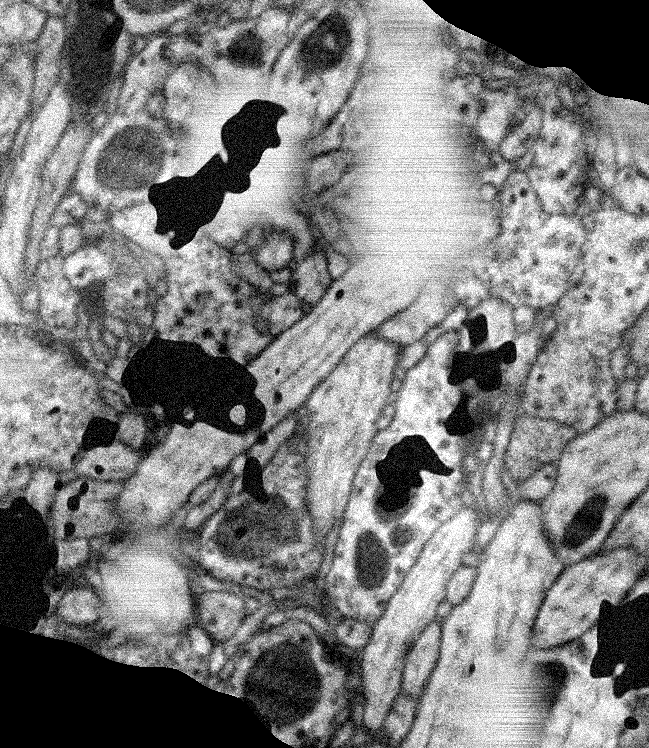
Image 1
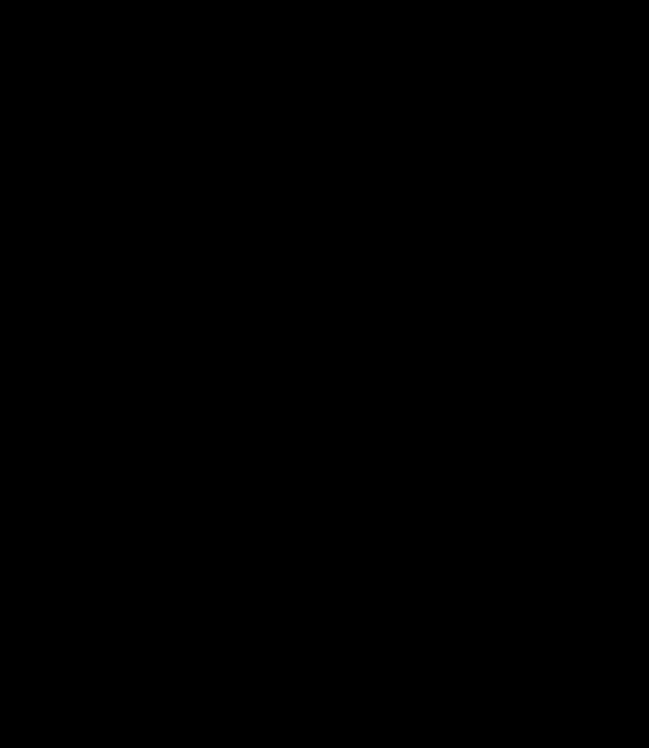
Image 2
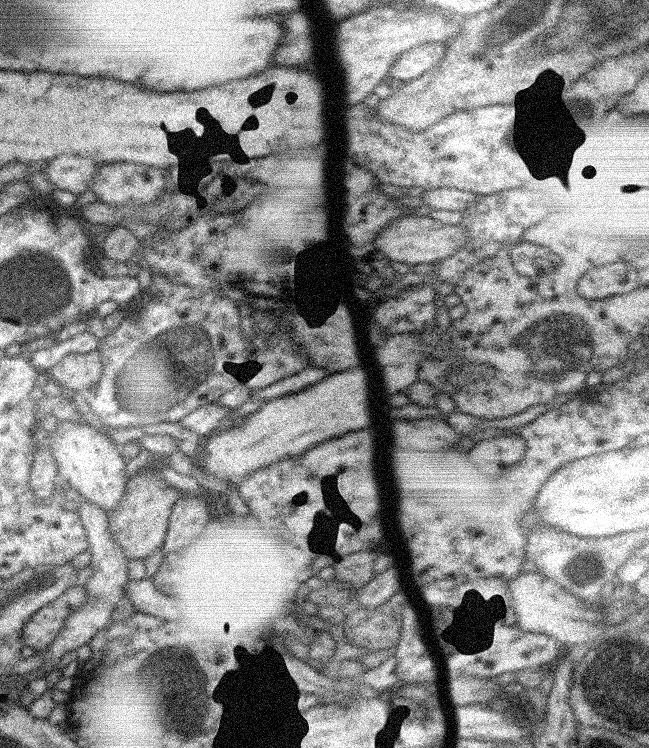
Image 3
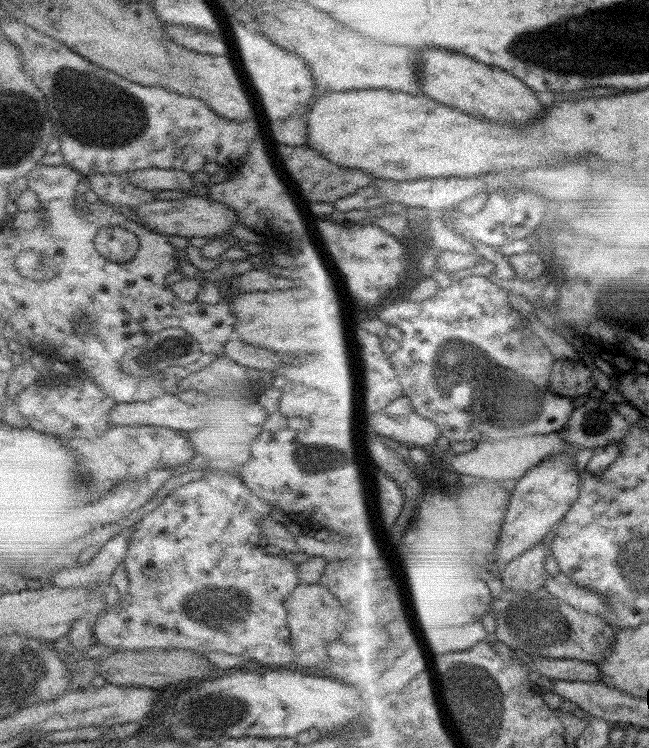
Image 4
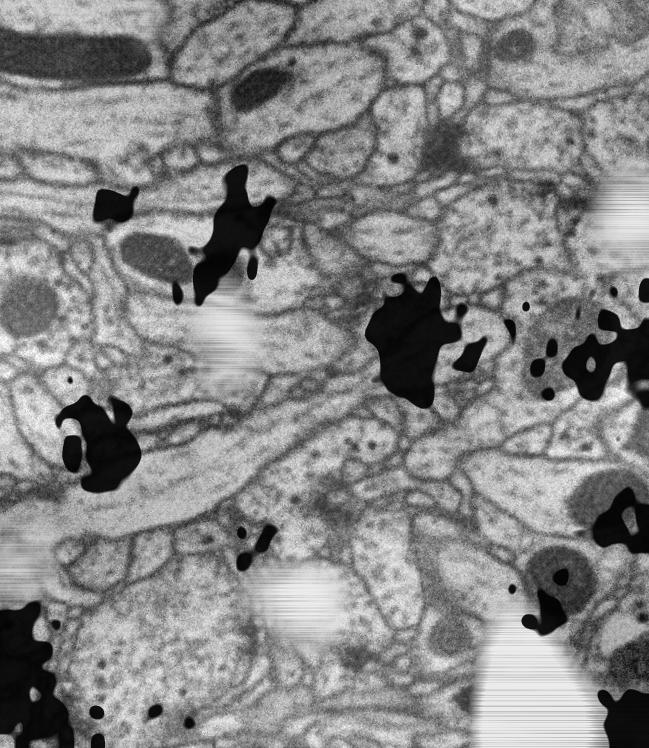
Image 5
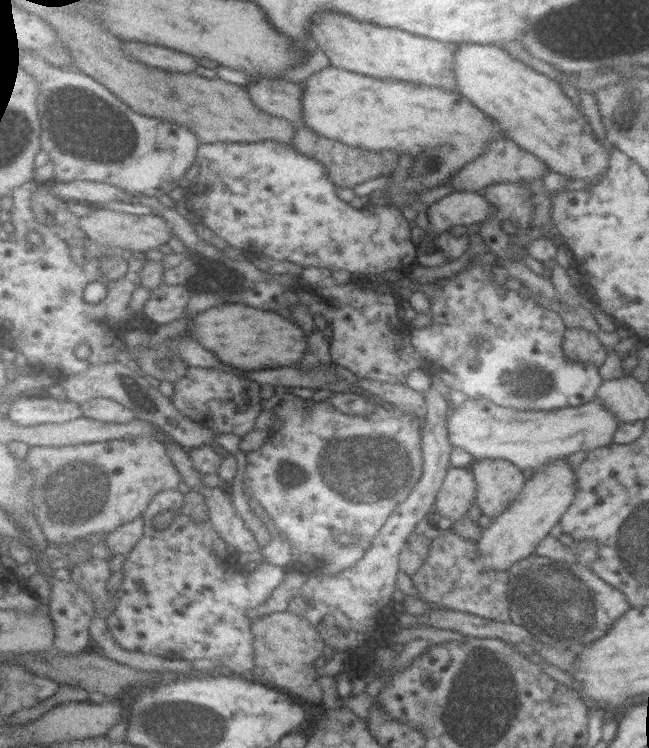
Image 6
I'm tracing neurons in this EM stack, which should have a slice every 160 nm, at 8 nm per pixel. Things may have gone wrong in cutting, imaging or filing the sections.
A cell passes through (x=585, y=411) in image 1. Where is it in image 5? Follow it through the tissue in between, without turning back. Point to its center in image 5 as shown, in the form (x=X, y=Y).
(x=515, y=136)

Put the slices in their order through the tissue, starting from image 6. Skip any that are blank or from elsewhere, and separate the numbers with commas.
6, 4, 3, 1, 5

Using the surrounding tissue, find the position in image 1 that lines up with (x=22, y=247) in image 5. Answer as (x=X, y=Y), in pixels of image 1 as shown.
(x=328, y=702)

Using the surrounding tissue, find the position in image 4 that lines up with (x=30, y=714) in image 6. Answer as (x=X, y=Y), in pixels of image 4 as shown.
(x=31, y=702)

